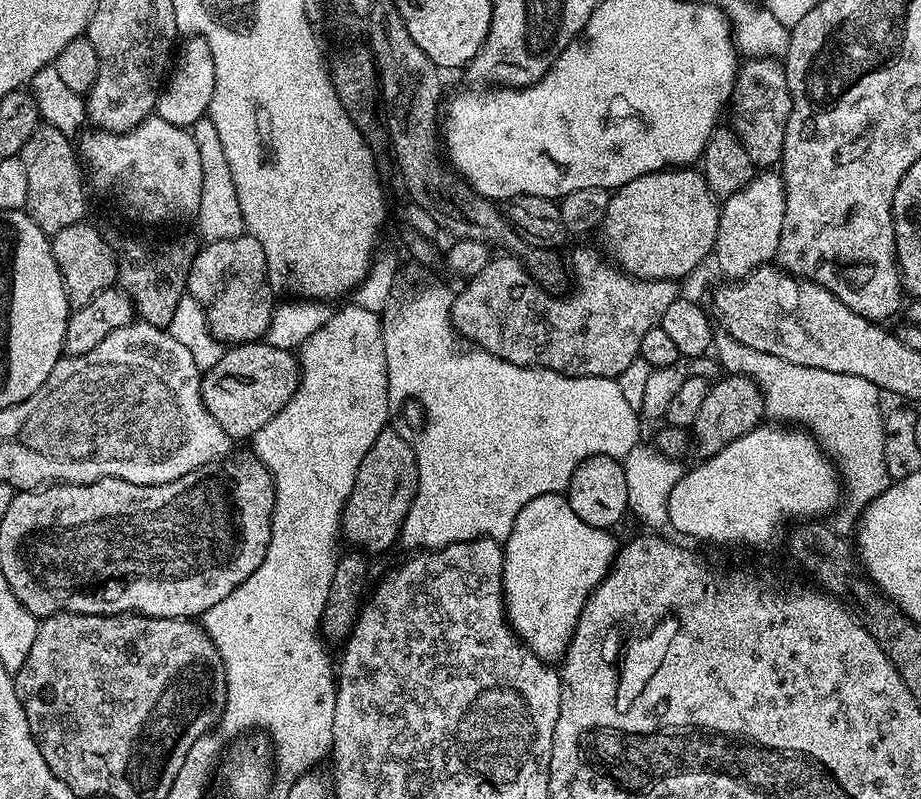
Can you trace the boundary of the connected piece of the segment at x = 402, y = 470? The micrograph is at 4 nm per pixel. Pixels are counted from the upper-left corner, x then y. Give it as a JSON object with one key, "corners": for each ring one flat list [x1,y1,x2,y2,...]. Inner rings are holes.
{"corners":[[386,426,378,438,374,438,374,446,366,450,366,458,362,458,362,466,358,466,358,474,354,478,354,490,346,502,344,517,340,519,343,539,348,539,350,545,365,553,384,552,400,539,400,528,404,524,406,514,414,502,414,494,418,490,418,462,416,450,411,439,407,440,400,432,395,432,392,426]]}

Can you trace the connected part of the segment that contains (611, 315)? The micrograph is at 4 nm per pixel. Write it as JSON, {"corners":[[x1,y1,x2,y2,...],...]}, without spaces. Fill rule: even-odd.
{"corners":[[599,247,596,248,576,248,572,252,572,266,570,262,570,272,573,277,574,275,576,275,576,284,578,287,580,287,580,292,574,293,573,296,564,296,565,294,553,294,551,291,545,291,543,288,540,287,539,284,536,283,536,281,532,279,532,276,530,275,530,273,527,272,520,260,515,258,513,255,497,255,495,258,492,259,491,262,488,263,488,265,486,266,486,270,482,270,478,273,477,276,471,277,471,279,469,279,467,283,465,283,468,285,466,285,465,288,461,290,461,292,457,291,455,295,453,295,452,325,454,325,456,331,460,333,461,337,463,337,463,339,467,341,469,345,475,346,477,348,482,348,484,349,484,351,489,352,490,354,494,354,498,358,502,358,503,360,505,360,506,362,510,362,514,366,526,366,527,368,549,368,550,370,554,370,555,372,562,373,564,376,593,376,594,378,606,378,607,376,613,378,623,377,623,372,626,371,632,363,637,363,638,357,640,355,640,347,642,346,642,337,645,336,646,330,657,327,657,325,659,325,660,319,662,318,662,314,666,314,666,306,670,306,670,302,674,302,676,299,678,299,678,292,676,292,678,284,677,281,674,280,639,280,637,276,630,276,628,275,628,273,623,272,622,269,617,268,611,260,606,258,605,253,601,251]]}

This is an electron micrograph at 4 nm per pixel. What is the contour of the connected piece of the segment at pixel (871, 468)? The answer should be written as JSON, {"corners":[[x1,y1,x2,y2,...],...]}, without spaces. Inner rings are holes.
{"corners":[[717,331,714,336,716,360,724,370,735,370,739,375,755,380,764,394,764,411,773,421,807,430,820,449,838,469,846,492,856,492,856,500,870,503,878,498,893,480,886,470,884,449,884,417,880,412,882,389,866,378,854,374,838,374,821,368,798,366,786,362,766,350,742,346,729,332]]}

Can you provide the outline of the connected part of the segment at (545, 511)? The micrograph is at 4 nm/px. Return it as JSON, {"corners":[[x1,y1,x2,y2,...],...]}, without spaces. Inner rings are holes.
{"corners":[[558,492,542,494,522,506,514,530,502,544,504,610,512,631,538,659,556,662,567,653,588,595,612,570,618,551,612,535,609,529,586,526,570,510,567,495]]}

